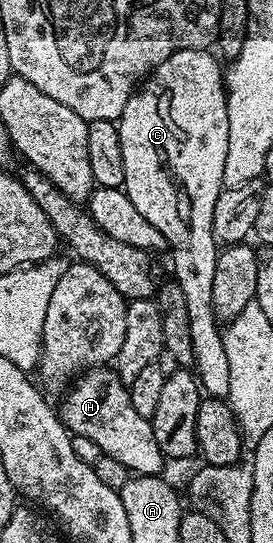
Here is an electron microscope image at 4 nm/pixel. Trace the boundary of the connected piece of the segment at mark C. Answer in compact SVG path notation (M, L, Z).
M196 47L171 53L134 91L123 105L123 113L117 123L119 141L123 145L124 193L163 233L168 254L173 254L172 278L183 289L187 301L187 318L191 325L192 370L204 394L211 399L225 399L231 389L231 365L227 361L227 349L219 320L211 305L211 288L215 285L215 261L219 244L213 236L215 201L219 201L223 181L223 165L227 162L227 101L225 77L218 56L212 50Z

